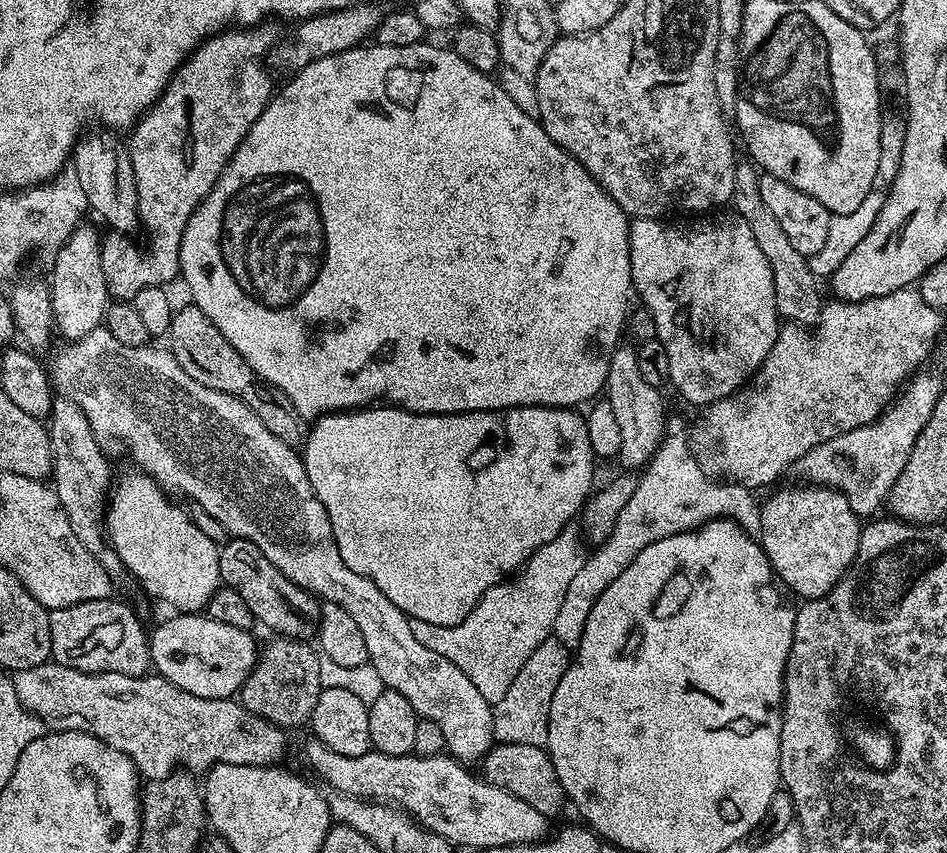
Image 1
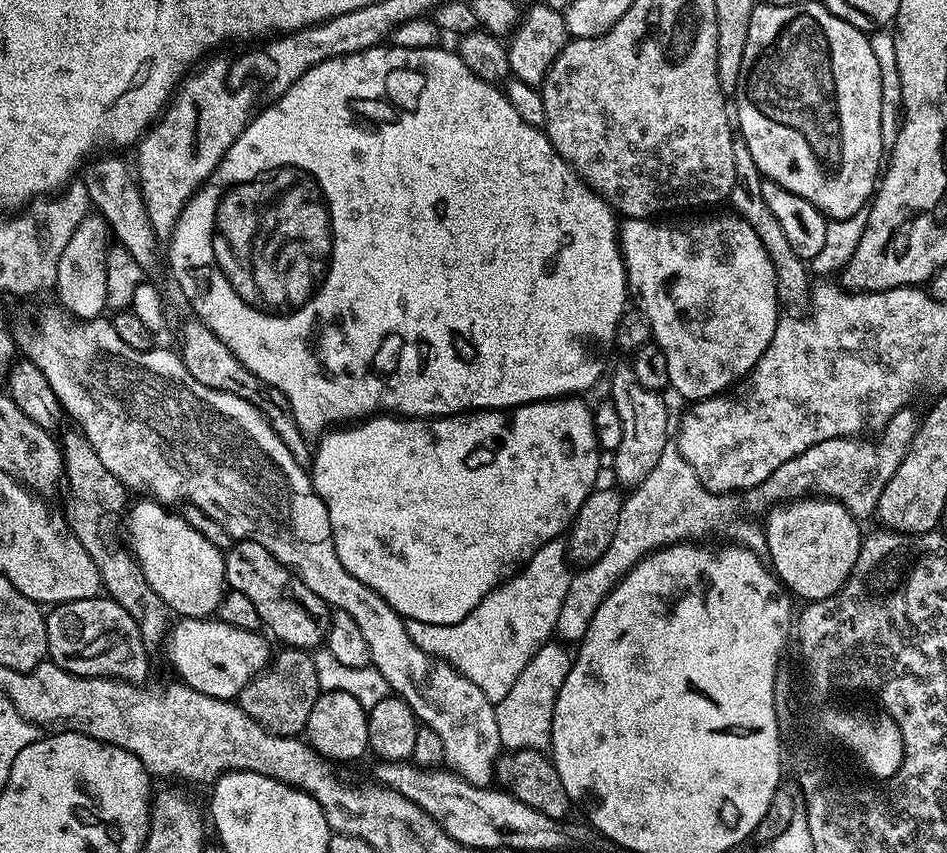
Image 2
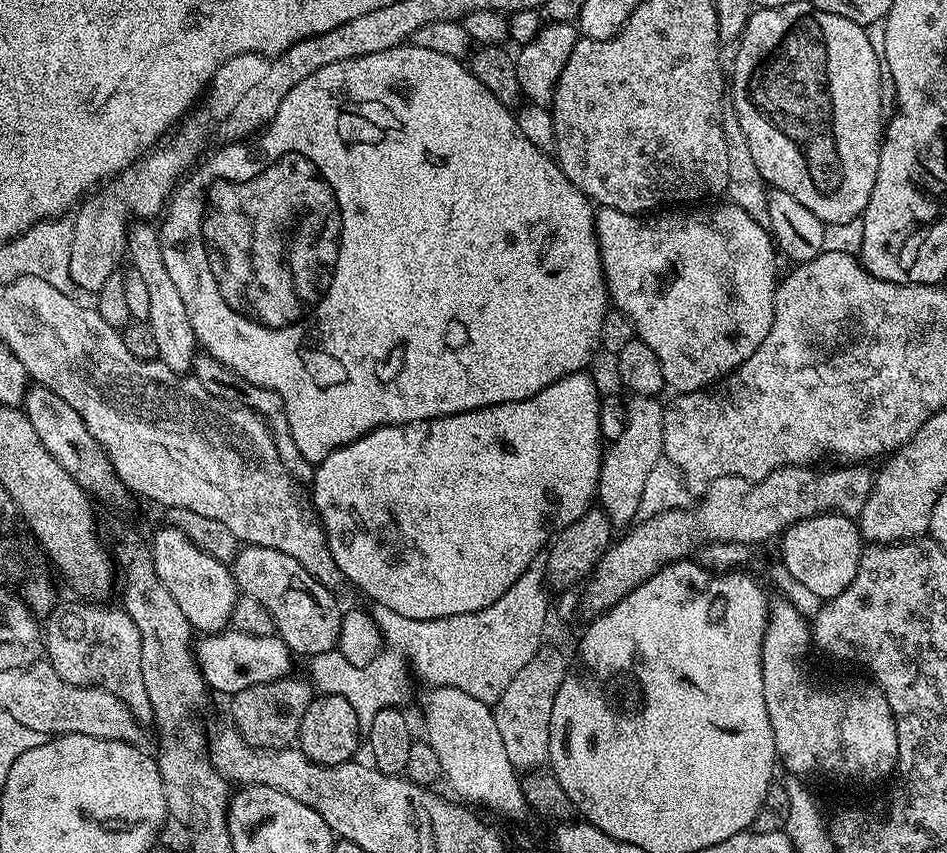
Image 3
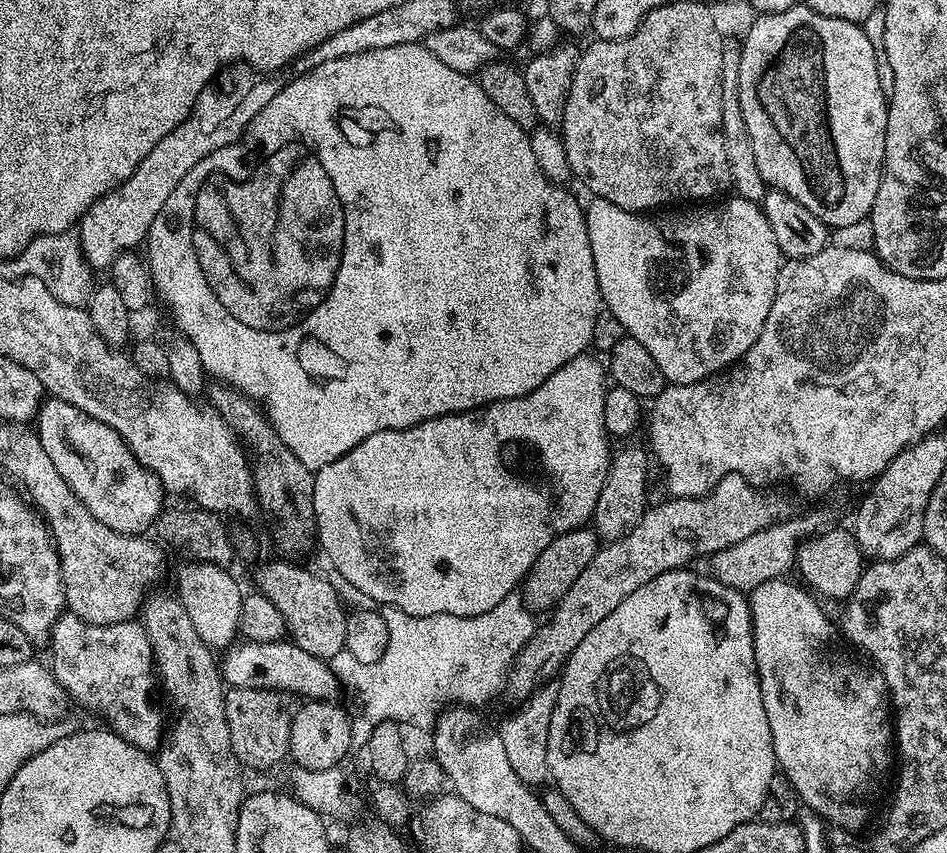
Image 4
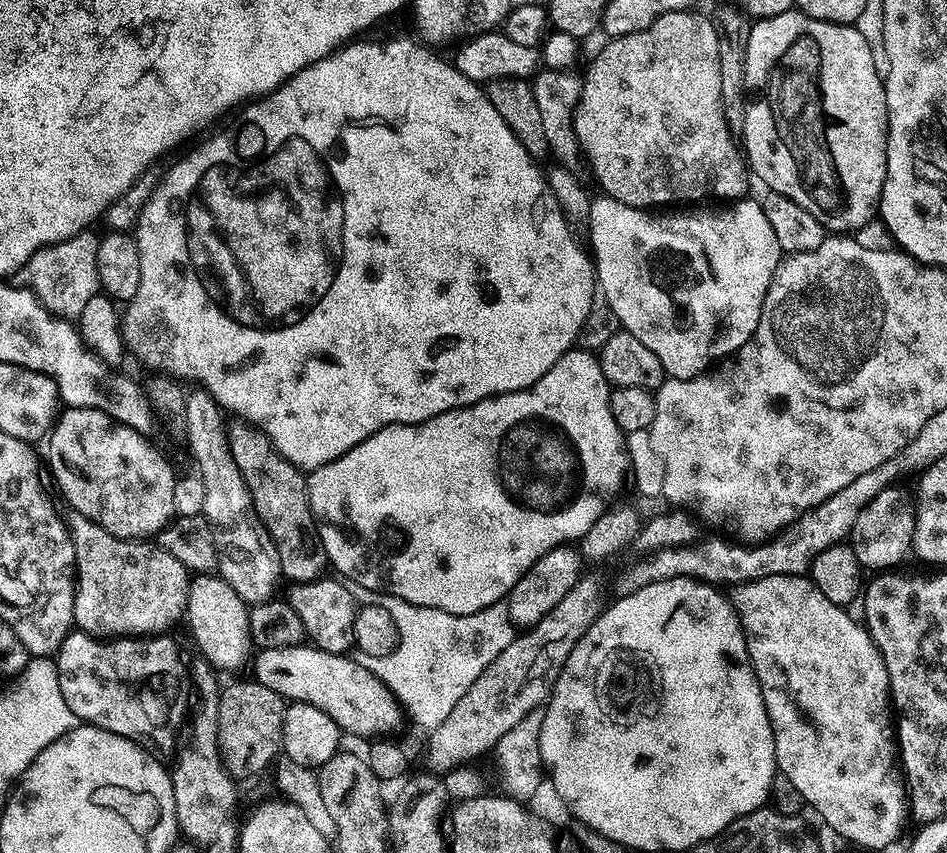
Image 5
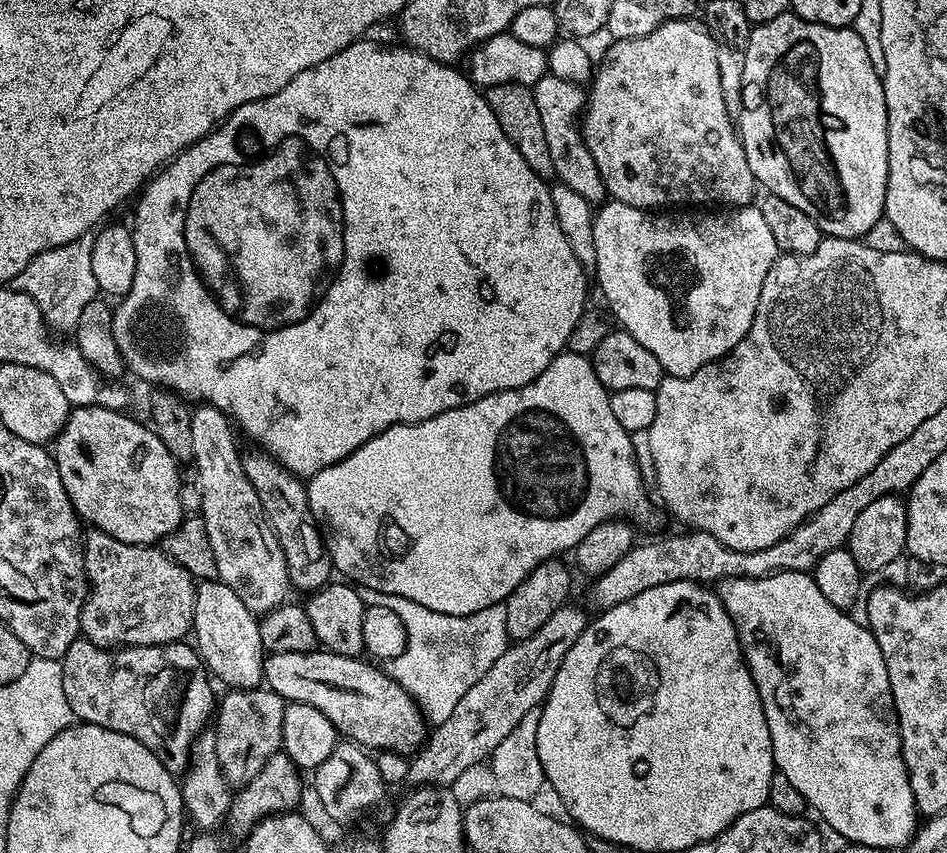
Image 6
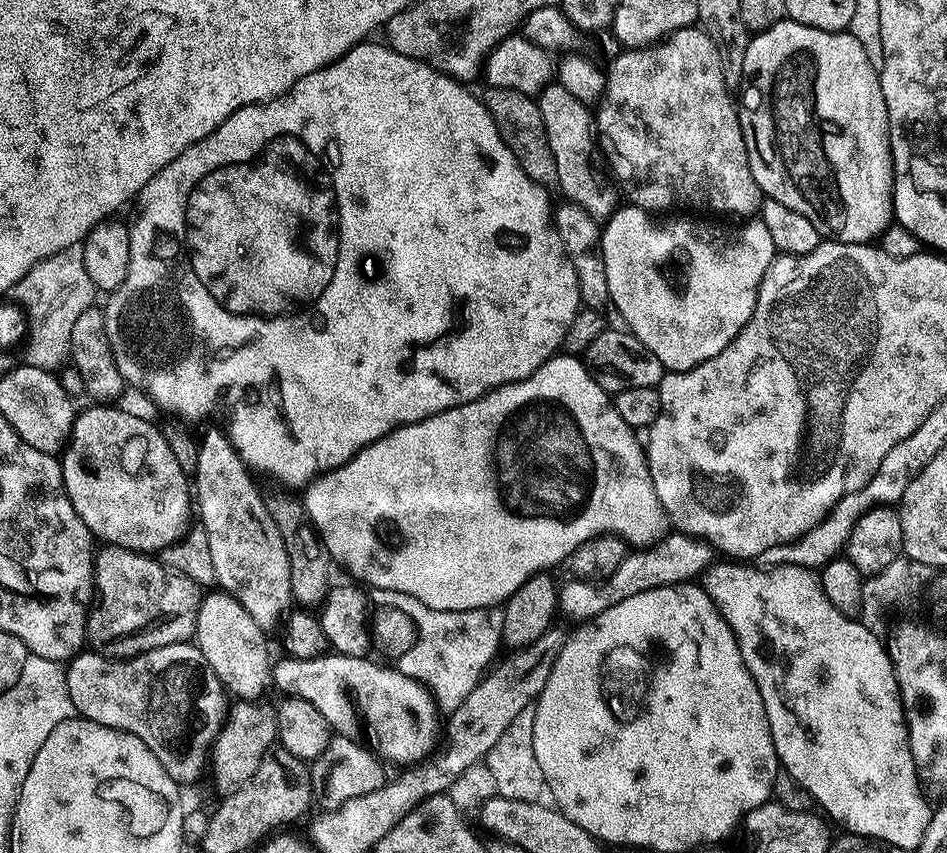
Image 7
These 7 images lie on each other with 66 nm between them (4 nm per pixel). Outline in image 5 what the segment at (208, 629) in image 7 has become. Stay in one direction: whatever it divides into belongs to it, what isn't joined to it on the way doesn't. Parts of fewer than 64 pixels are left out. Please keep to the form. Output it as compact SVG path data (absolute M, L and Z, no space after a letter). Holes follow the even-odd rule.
M196 574L191 577L188 585L188 611L186 621L188 628L192 631L192 640L200 647L199 655L212 665L213 669L220 668L240 668L249 663L250 653L254 645L250 638L248 629L248 610L249 605L244 603L241 596L236 593L234 586L225 582L223 576L219 574Z

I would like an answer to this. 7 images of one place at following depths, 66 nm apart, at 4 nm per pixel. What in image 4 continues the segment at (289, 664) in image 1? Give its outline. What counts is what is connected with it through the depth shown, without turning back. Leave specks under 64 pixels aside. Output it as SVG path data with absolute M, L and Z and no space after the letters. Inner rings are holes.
M228 688L224 693L226 726L230 726L233 757L248 768L272 768L290 756L290 726L298 700L293 693L269 688Z

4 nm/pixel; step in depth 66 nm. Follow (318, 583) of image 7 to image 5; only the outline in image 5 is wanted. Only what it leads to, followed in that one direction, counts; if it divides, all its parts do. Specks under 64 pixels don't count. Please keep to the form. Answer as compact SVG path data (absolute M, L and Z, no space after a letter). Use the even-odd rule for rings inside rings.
M241 418L234 420L226 428L230 454L246 482L254 510L274 542L274 550L278 550L281 577L298 584L321 579L328 556L320 544L318 521L310 506L307 475L278 451L261 428Z

